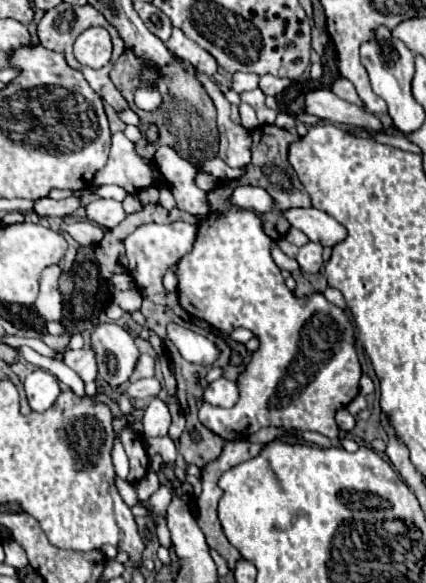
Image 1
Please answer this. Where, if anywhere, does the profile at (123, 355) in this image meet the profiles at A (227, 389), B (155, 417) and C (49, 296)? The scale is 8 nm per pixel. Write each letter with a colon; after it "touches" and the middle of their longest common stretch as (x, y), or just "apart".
A: apart
B: apart
C: apart

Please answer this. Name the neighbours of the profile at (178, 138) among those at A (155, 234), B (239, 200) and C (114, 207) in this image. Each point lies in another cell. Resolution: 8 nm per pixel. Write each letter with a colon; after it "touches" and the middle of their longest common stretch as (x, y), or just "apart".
A: apart
B: apart
C: apart

